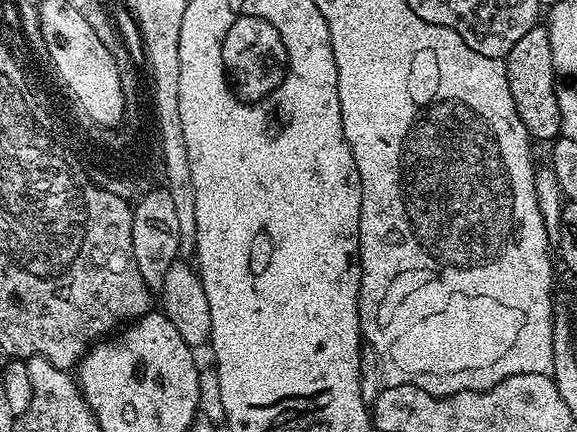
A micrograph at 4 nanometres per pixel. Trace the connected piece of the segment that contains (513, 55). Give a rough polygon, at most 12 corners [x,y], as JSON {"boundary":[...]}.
{"boundary":[[545,25],[505,56],[519,121],[534,140],[561,135]]}

